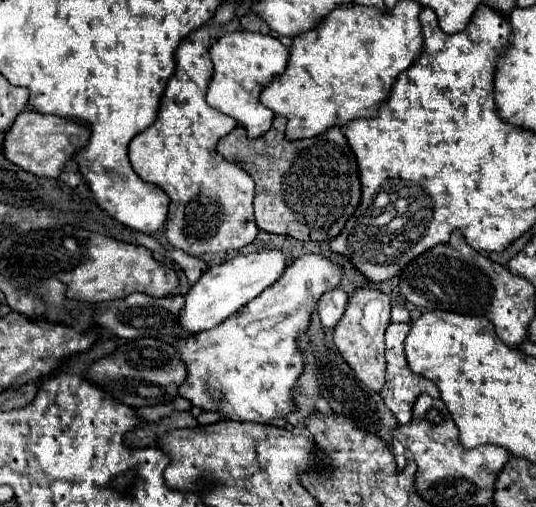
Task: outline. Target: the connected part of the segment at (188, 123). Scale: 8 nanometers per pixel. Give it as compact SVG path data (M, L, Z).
M208 25L196 29L180 43L176 51L176 73L168 81L156 121L138 133L128 147L132 169L146 183L158 185L170 197L168 243L194 257L238 251L258 235L252 215L254 181L242 167L230 163L216 151L216 143L236 127L236 121L206 103L208 83L214 73L208 49Z

